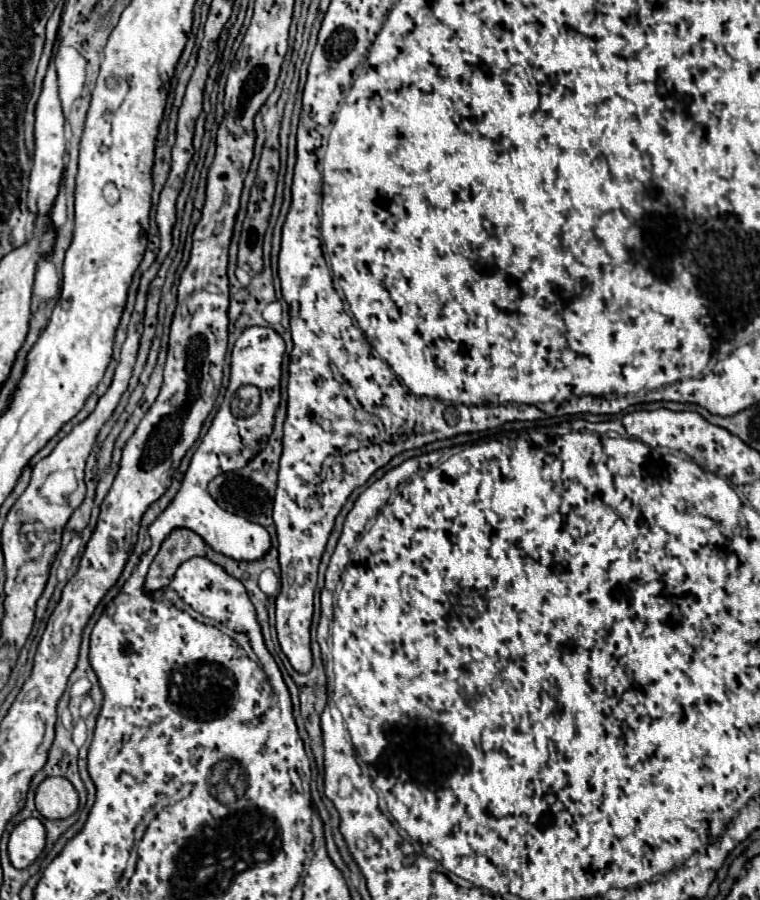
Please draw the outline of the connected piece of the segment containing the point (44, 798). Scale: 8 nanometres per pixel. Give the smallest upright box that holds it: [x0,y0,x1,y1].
[35,777,79,819]

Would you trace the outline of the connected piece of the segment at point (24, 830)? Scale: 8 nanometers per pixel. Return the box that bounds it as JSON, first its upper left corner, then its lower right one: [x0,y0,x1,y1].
[9,817,45,869]

